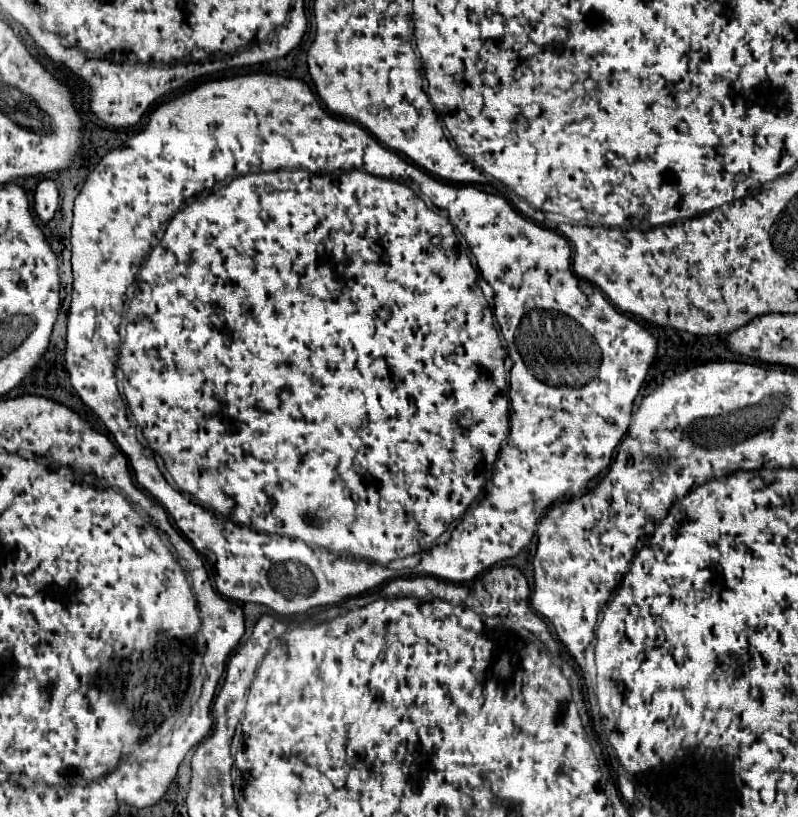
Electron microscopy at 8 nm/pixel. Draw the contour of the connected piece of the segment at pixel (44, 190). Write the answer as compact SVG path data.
M44 179L36 187L34 209L42 221L50 221L58 209L58 185L54 179Z

